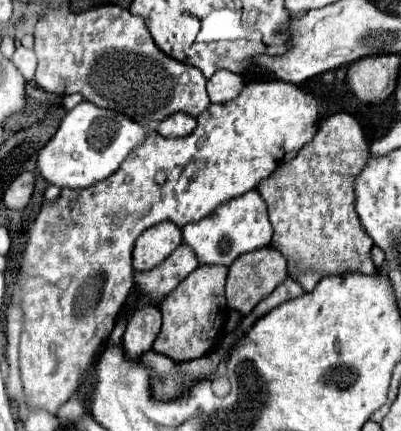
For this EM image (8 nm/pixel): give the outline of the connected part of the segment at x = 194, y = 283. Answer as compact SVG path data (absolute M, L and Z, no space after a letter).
M200 265L190 277L186 277L162 303L162 331L158 333L152 349L162 353L176 363L192 361L204 357L218 341L220 327L224 331L224 323L228 317L224 283L226 283L228 267L224 265Z

